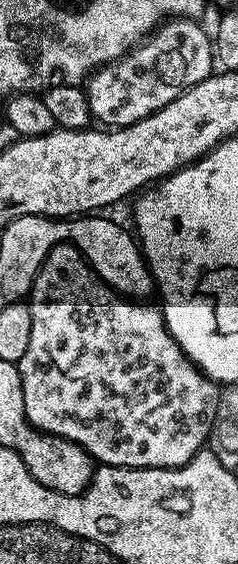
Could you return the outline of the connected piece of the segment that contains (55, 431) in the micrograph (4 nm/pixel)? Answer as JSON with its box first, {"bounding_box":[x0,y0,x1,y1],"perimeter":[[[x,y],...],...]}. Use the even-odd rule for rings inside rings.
{"bounding_box":[19,242,222,468],"perimeter":[[[71,242],[56,244],[42,262],[36,281],[30,293],[34,326],[30,330],[30,347],[22,354],[19,362],[20,385],[24,395],[26,418],[40,432],[51,436],[61,436],[78,446],[82,446],[101,465],[109,464],[115,468],[180,468],[190,458],[205,451],[208,435],[212,433],[214,418],[218,414],[218,402],[222,391],[217,381],[205,376],[181,350],[178,342],[168,333],[163,311],[152,302],[133,302],[115,292],[88,266],[80,255],[79,248]]]}

